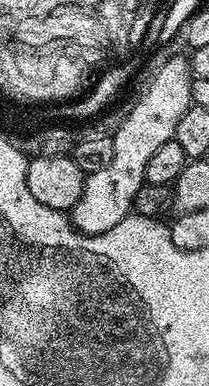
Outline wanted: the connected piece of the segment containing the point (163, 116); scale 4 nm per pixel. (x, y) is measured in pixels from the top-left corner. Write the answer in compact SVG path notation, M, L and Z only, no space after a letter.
M183 55L172 56L162 67L151 73L148 89L136 100L136 105L124 116L117 132L111 133L114 158L102 170L89 172L84 178L82 198L70 209L70 219L77 232L86 236L102 234L110 226L118 226L132 212L132 203L138 190L145 184L146 162L166 142L176 139L182 114L192 107L192 66Z

